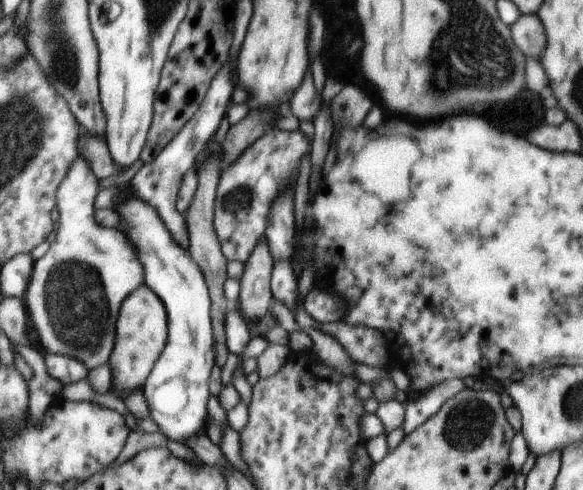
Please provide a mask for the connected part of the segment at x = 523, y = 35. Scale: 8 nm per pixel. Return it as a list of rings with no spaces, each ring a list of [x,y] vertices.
[[[520,16],[516,20],[516,24],[510,26],[514,45],[522,48],[522,52],[526,52],[526,56],[530,58],[540,58],[540,52],[544,48],[544,30],[538,22],[536,16]]]

